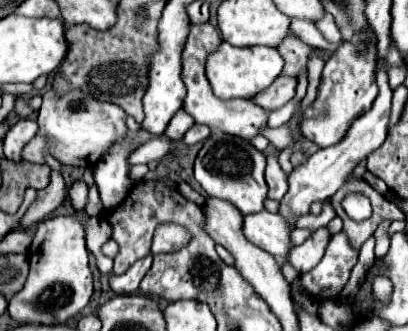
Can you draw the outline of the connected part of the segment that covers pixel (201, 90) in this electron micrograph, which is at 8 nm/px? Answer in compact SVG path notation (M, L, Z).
M210 22L204 24L190 24L190 34L186 38L184 44L184 52L182 52L182 80L186 84L186 98L184 98L184 110L194 118L196 124L206 124L212 130L220 130L224 134L232 134L232 136L240 136L240 138L254 138L260 130L260 126L266 124L266 110L262 110L260 106L252 104L250 100L242 100L242 98L232 98L232 100L220 100L212 94L212 88L206 80L204 74L204 62L206 62L206 54L210 54L212 50L216 50L216 46L222 42L220 32L216 26L212 26Z

